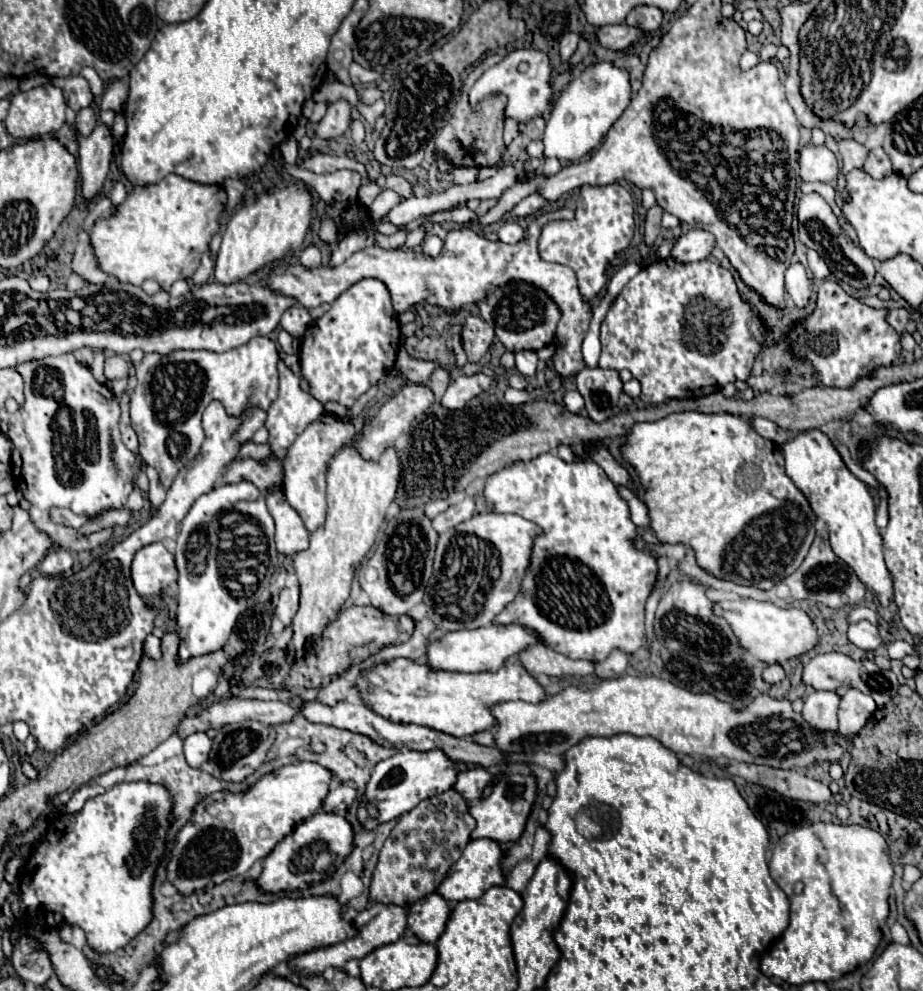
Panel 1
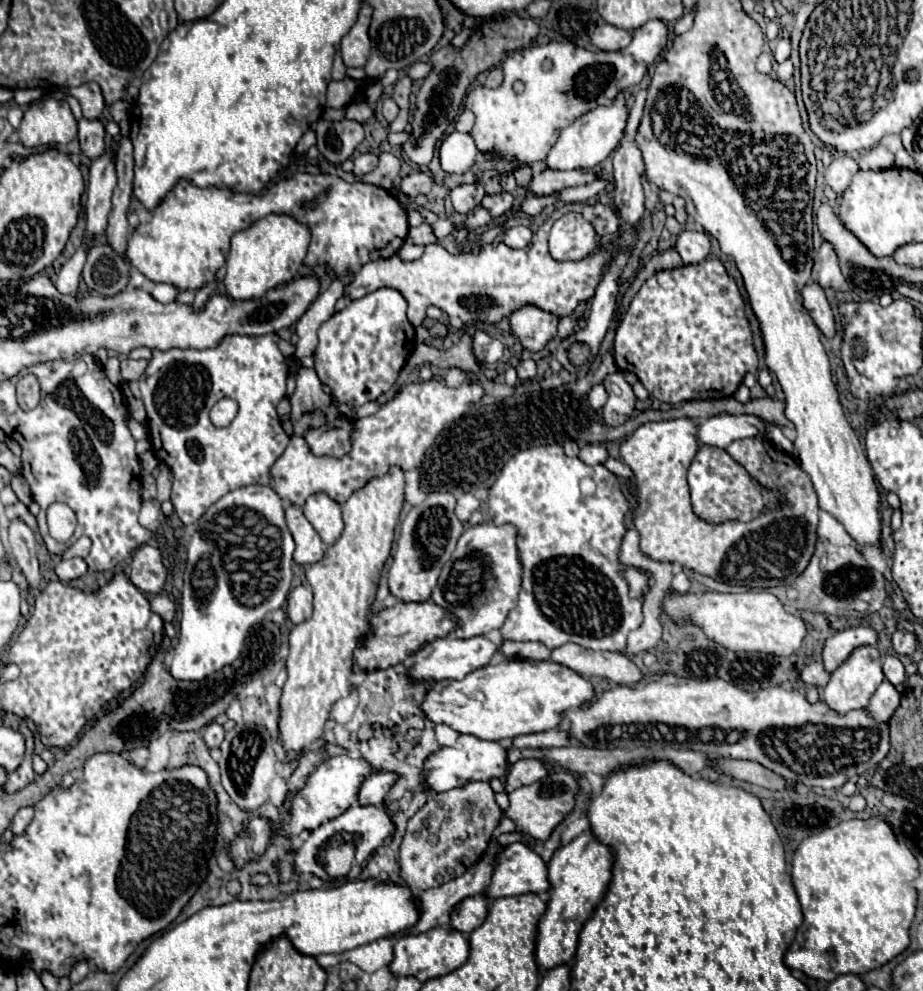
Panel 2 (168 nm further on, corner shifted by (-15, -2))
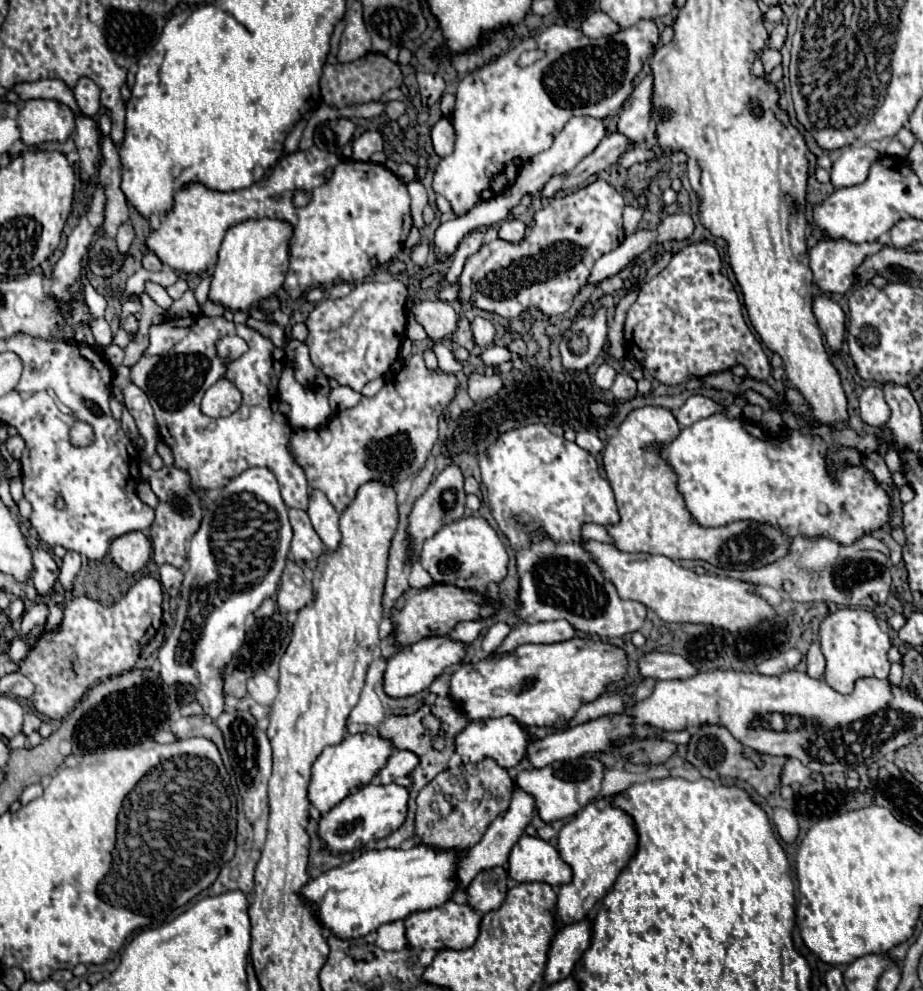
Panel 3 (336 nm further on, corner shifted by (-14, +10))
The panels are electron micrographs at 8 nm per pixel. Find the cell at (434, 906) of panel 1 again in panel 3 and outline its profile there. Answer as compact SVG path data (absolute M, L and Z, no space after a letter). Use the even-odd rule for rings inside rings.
M503 866L479 872L479 876L467 886L467 904L475 912L497 910L507 894L507 870Z

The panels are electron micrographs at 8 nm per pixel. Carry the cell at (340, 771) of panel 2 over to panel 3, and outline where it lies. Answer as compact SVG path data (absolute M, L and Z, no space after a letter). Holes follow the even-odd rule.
M371 734L345 736L341 744L327 746L311 768L311 782L307 792L311 806L317 808L321 814L329 812L345 796L357 792L361 786L367 786L373 780L373 776L385 766L391 752L393 752L393 744L389 740Z

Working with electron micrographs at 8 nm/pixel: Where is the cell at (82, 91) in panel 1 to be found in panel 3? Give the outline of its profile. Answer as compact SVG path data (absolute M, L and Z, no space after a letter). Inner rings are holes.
M81 78L75 88L75 100L85 116L95 116L99 112L99 86L91 78Z

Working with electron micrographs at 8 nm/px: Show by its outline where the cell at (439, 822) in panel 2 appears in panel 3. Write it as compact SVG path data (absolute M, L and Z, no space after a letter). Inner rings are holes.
M481 760L477 764L461 764L455 768L447 768L437 774L419 794L417 794L417 812L415 812L415 838L419 844L435 844L435 848L463 848L469 850L475 846L489 824L509 808L511 802L513 780L509 778L505 768L499 768L495 760Z

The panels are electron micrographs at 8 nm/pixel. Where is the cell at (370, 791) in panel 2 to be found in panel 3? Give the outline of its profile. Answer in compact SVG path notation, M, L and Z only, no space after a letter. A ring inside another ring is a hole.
M393 750L387 764L377 772L379 784L393 784L397 778L405 778L413 772L413 768L419 764L417 756L409 750Z

